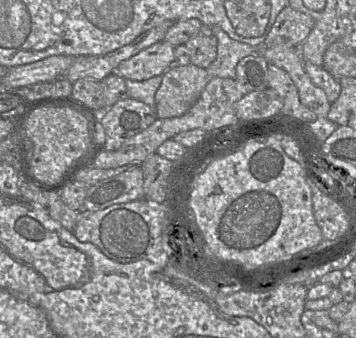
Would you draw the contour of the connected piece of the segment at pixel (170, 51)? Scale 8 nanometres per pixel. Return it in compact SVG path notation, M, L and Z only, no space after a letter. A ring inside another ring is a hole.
M162 40L140 51L117 68L117 73L124 79L144 81L162 75L169 69L174 59L175 47Z

